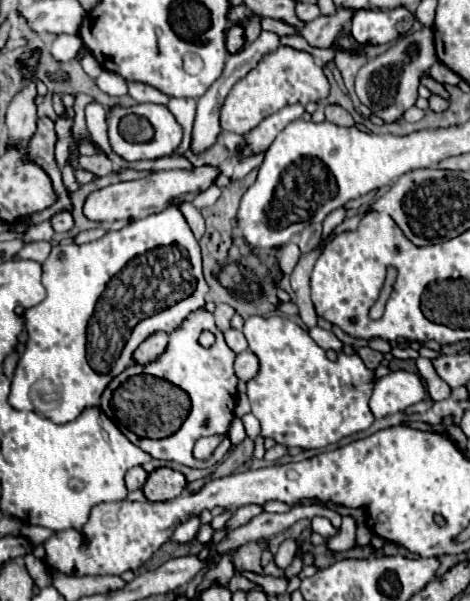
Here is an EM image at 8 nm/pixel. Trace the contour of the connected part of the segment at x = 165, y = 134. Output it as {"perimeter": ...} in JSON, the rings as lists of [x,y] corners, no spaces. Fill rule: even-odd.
{"perimeter":[[[139,103],[139,105],[133,105],[129,109],[123,109],[123,107],[115,107],[111,109],[111,115],[109,115],[109,143],[113,147],[113,151],[125,159],[125,161],[141,161],[141,159],[157,159],[157,157],[165,157],[165,155],[173,155],[177,151],[177,147],[181,145],[181,139],[183,139],[183,127],[177,123],[177,119],[171,115],[171,111],[165,107],[165,105],[155,105],[155,103]],[[125,115],[141,115],[145,119],[149,119],[149,123],[155,127],[155,137],[153,141],[149,143],[129,143],[125,141],[121,135],[119,135],[119,121],[125,117]]]}

